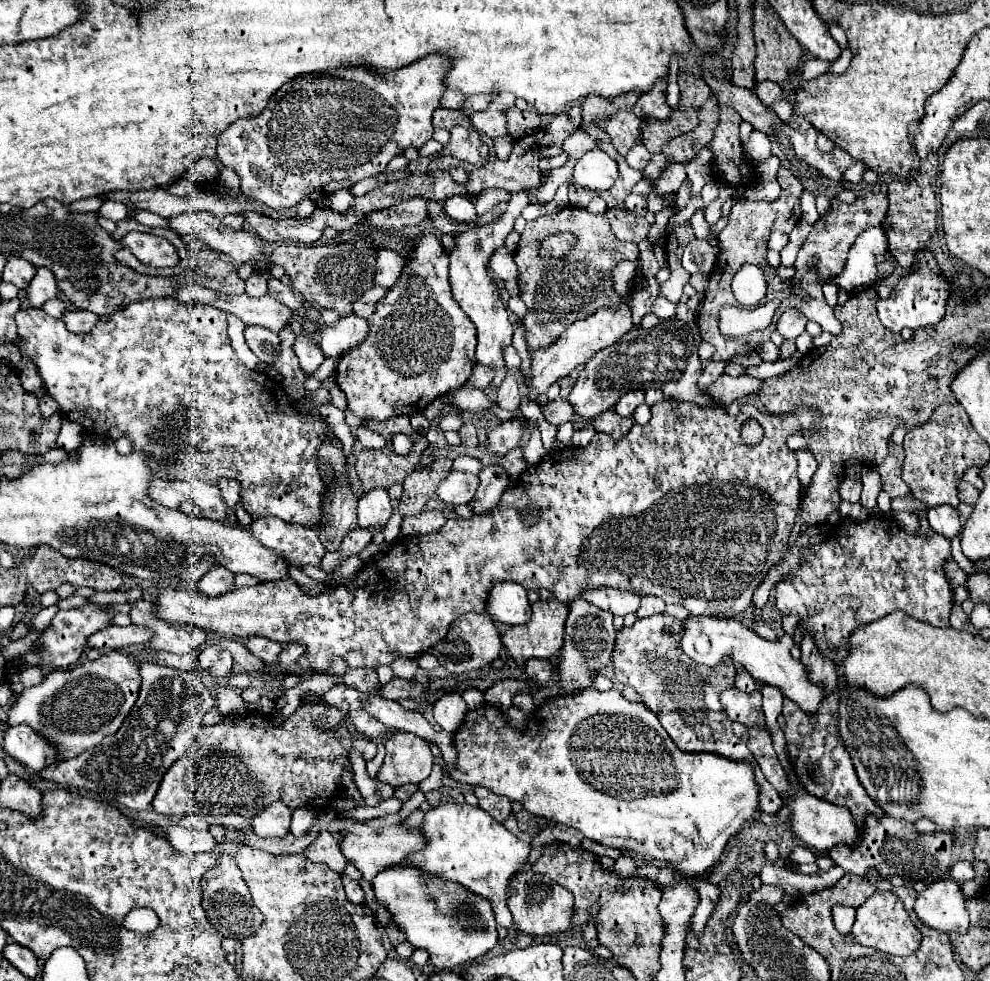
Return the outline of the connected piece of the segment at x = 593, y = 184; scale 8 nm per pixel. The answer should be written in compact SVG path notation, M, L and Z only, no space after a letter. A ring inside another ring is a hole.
M595 149L595 151L587 151L577 161L573 173L573 185L607 191L613 187L617 177L619 177L617 161L613 161L605 151Z

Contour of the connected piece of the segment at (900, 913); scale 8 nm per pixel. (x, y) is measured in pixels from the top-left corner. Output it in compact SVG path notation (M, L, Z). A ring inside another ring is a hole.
M877 891L875 895L871 895L865 903L856 909L856 919L851 931L853 941L859 945L867 945L867 947L875 947L883 953L891 953L891 955L911 955L919 949L921 945L921 933L915 929L915 925L911 923L903 901L891 893L891 891Z

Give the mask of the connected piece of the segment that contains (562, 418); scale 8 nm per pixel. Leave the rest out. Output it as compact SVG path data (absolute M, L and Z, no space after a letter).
M559 397L559 399L555 399L555 401L549 401L549 407L543 411L543 415L545 415L545 419L547 419L549 423L561 425L561 423L565 423L565 421L573 421L573 417L575 417L575 407L571 405L569 399Z

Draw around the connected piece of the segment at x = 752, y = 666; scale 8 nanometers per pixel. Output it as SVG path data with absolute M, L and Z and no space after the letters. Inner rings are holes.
M689 615L687 619L681 621L683 633L681 633L681 649L685 655L689 655L693 661L707 665L707 667L715 667L719 665L725 657L733 659L739 667L743 667L747 673L751 673L757 681L761 683L769 683L775 685L783 691L783 695L787 695L789 699L793 699L803 711L815 713L819 707L819 701L823 699L823 687L809 683L807 675L805 675L805 667L801 665L801 661L795 661L791 657L791 647L795 645L791 635L783 635L779 641L771 643L763 637L759 637L753 629L745 627L741 621L737 619L721 619L721 617L697 617L697 615Z

